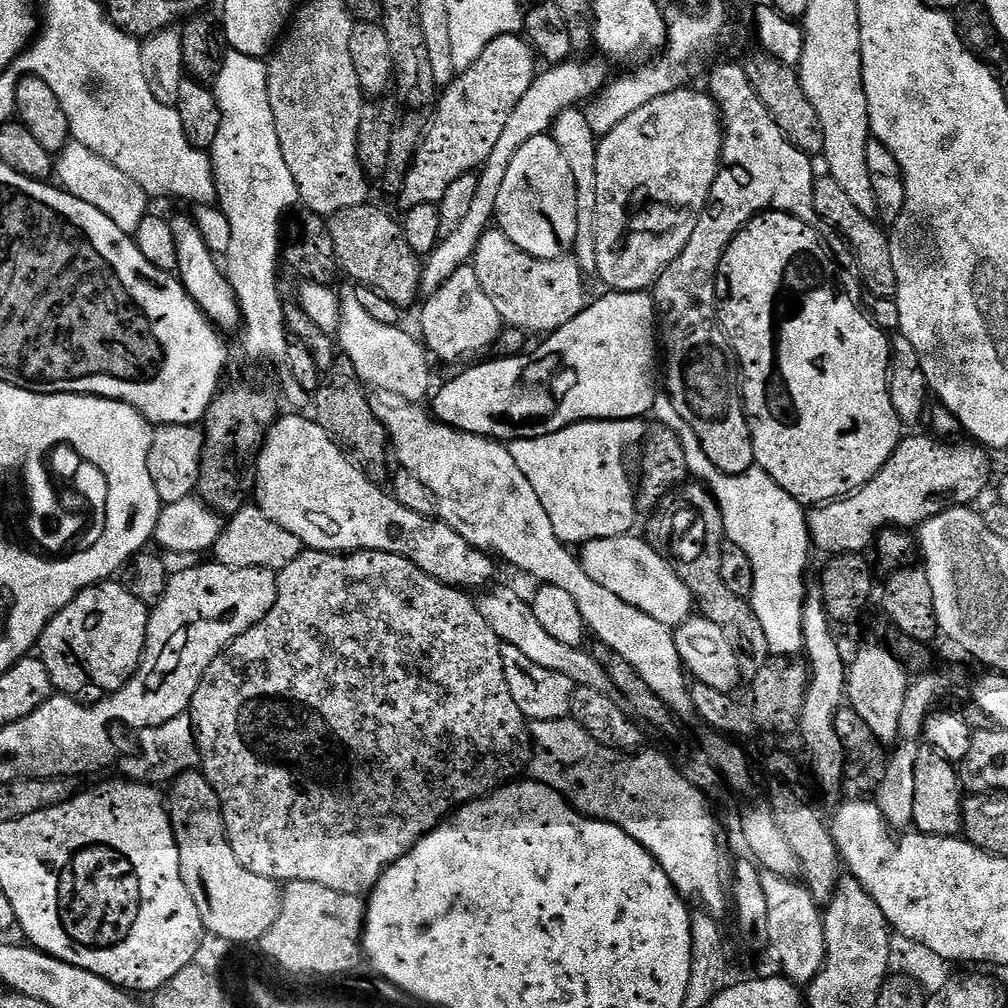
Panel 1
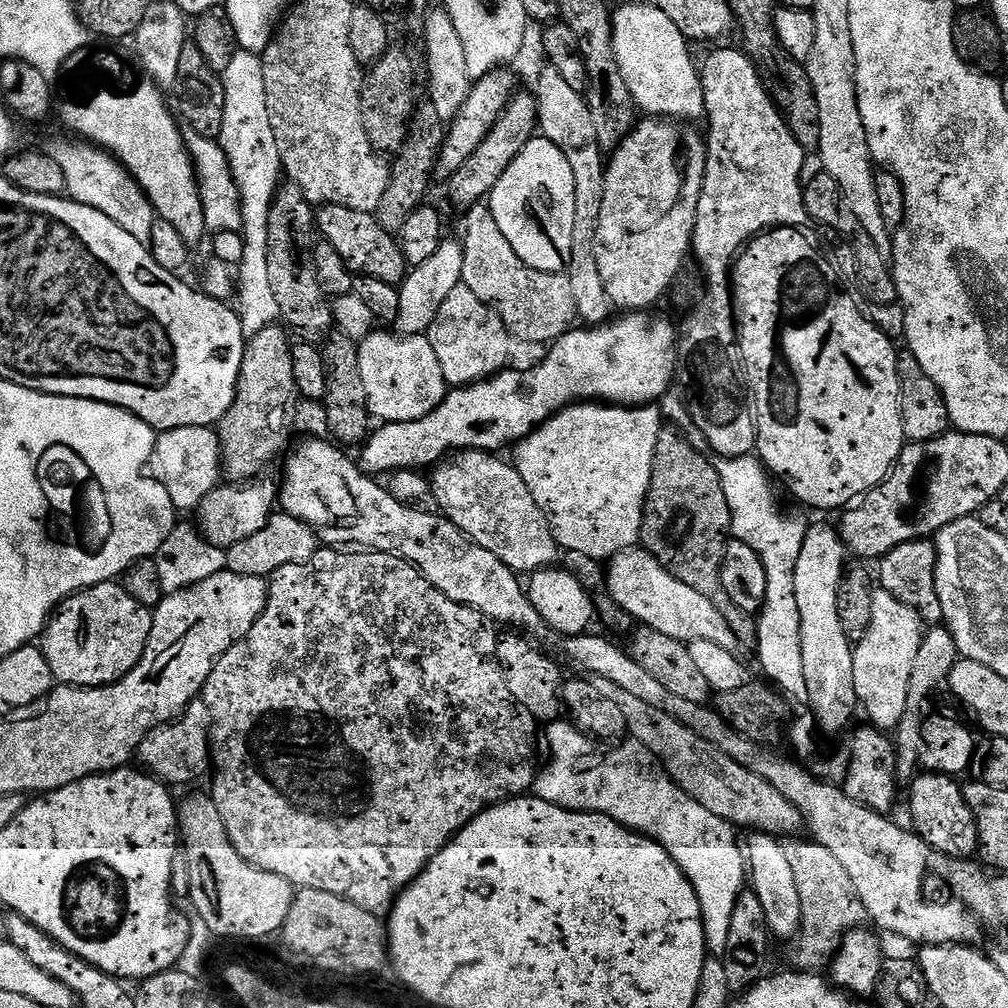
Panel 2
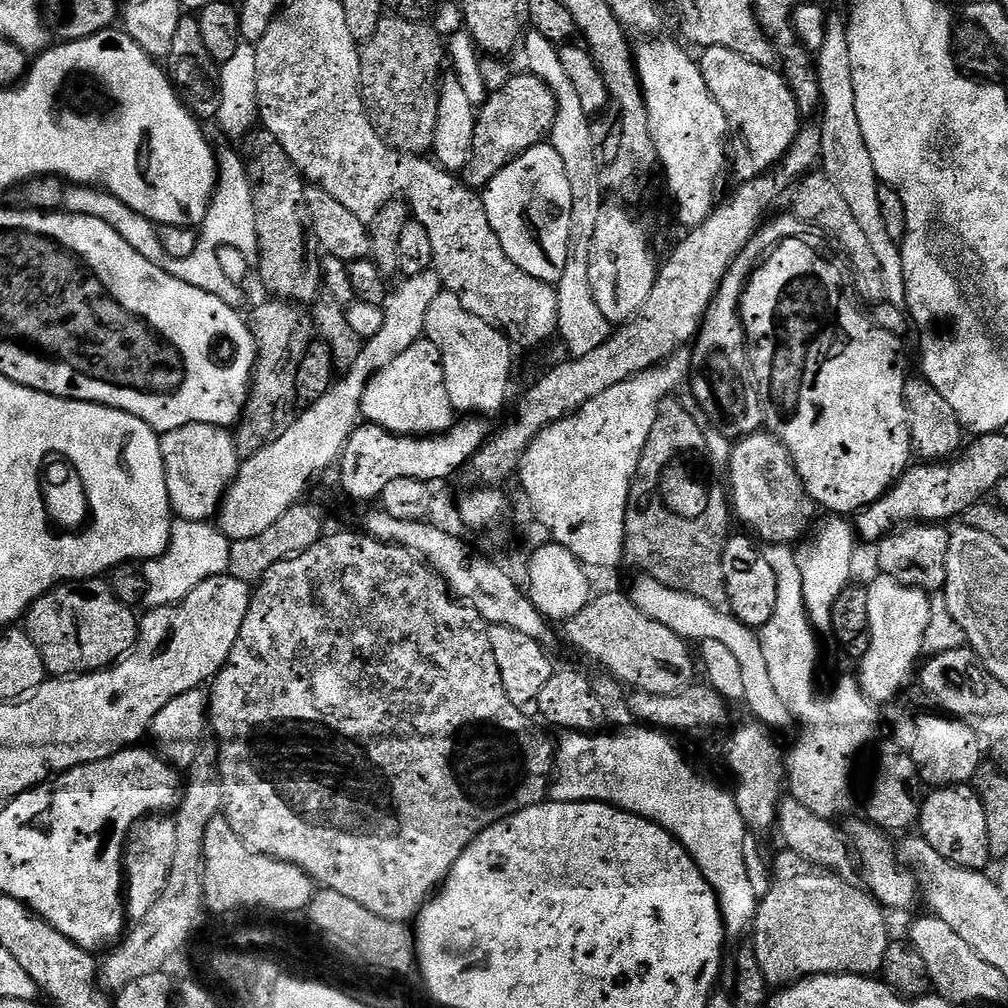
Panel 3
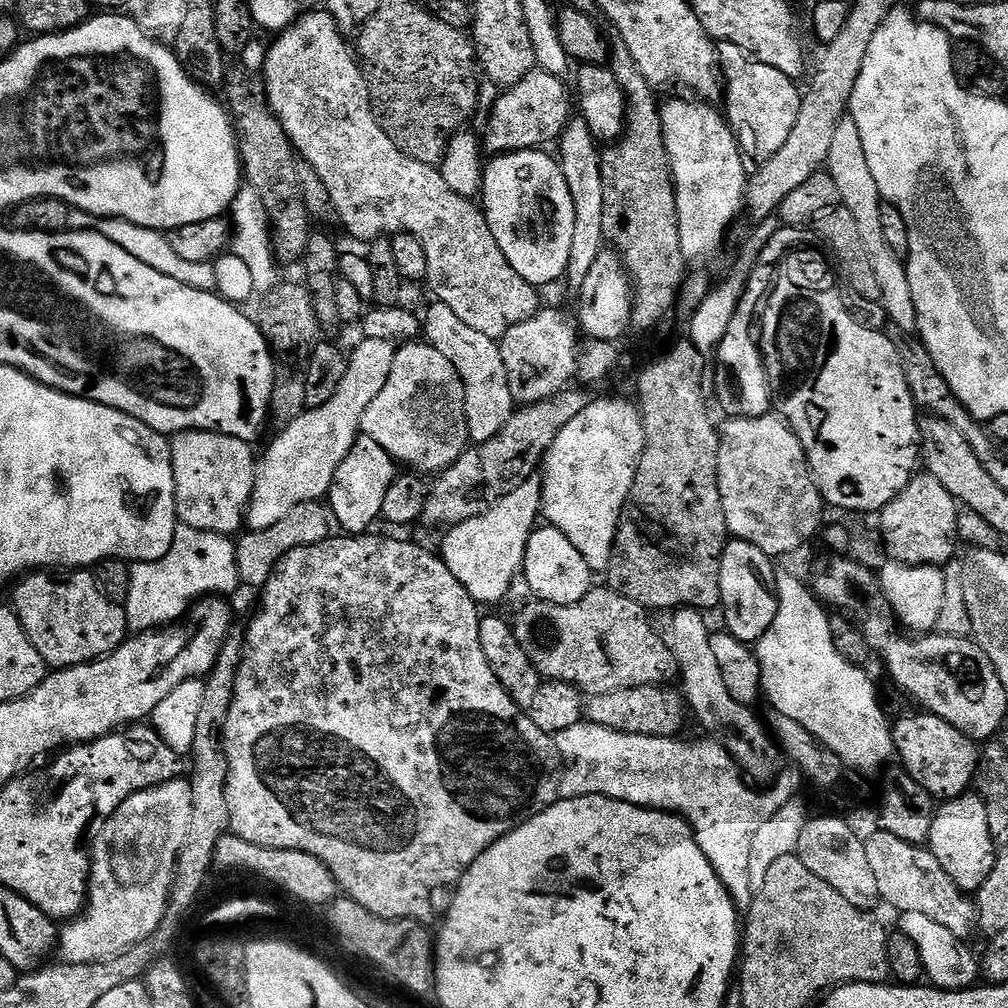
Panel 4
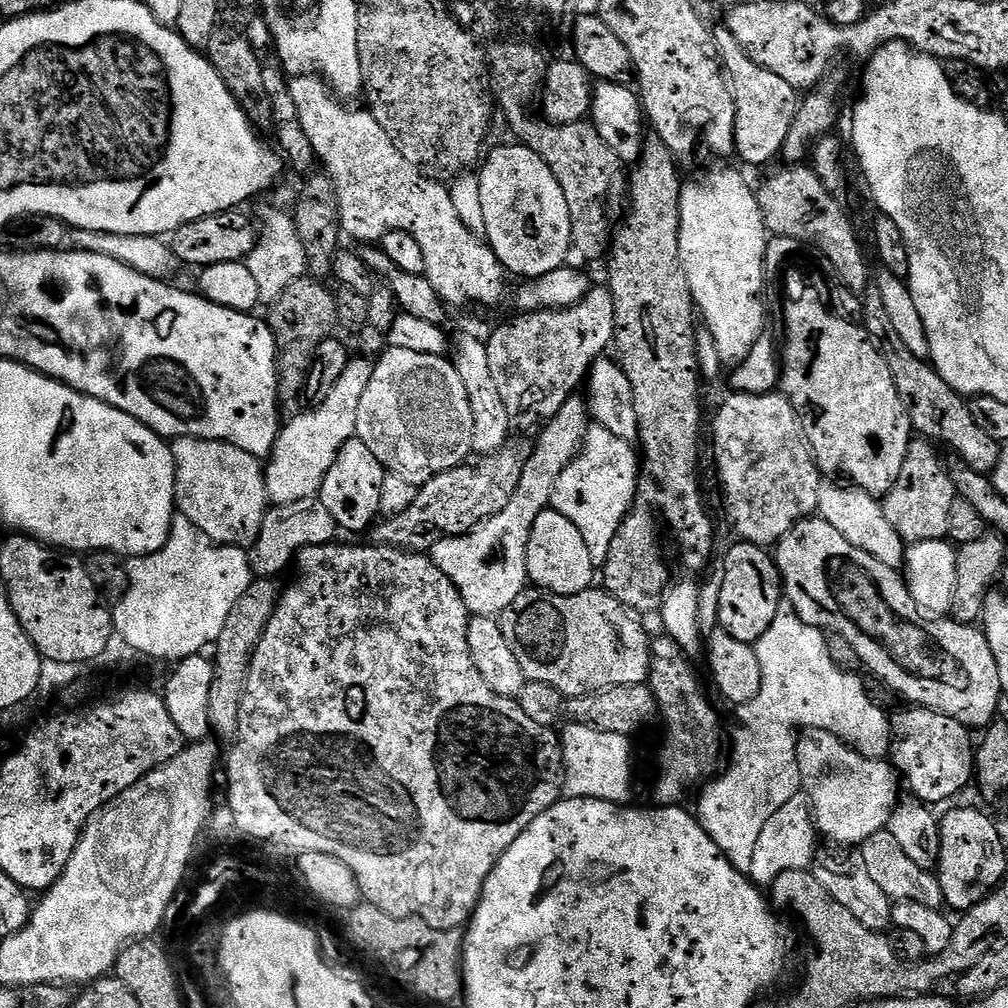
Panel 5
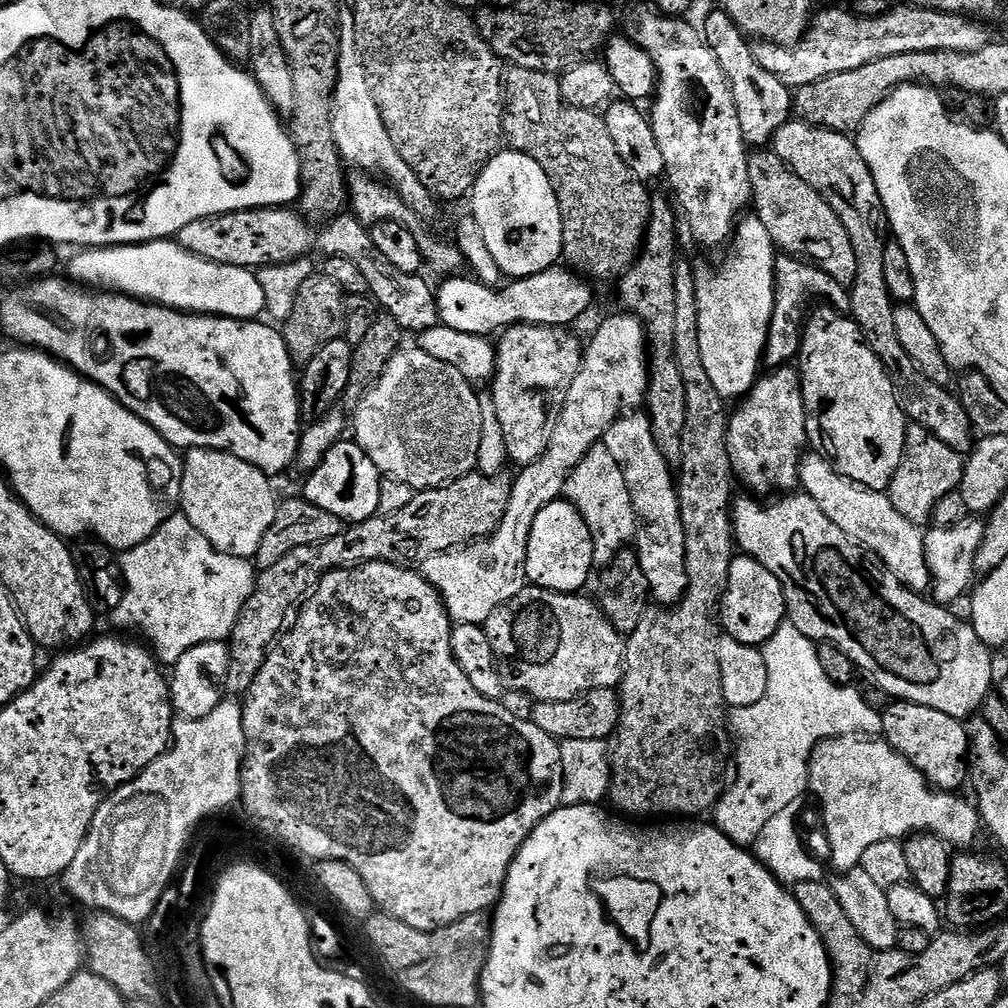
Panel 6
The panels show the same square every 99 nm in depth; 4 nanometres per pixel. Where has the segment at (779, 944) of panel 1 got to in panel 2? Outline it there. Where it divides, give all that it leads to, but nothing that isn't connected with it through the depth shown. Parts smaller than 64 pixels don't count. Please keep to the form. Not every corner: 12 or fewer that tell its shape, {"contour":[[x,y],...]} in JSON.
{"contour":[[753,831],[742,844],[750,888],[771,935],[795,941],[802,898],[783,843]]}

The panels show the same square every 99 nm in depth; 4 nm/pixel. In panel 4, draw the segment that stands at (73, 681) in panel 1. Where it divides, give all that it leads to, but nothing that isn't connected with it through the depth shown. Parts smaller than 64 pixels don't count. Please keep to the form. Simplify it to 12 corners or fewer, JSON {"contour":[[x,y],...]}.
{"contour":[[36,570],[12,611],[53,669],[129,639],[91,571]]}

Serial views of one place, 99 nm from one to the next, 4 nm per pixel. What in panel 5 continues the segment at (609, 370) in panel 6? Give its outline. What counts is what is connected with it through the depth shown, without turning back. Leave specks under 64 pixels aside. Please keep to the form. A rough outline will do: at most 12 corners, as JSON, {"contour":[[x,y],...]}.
{"contour":[[572,395],[539,429],[506,510],[430,558],[472,616],[529,587],[538,514],[576,457],[590,411]]}

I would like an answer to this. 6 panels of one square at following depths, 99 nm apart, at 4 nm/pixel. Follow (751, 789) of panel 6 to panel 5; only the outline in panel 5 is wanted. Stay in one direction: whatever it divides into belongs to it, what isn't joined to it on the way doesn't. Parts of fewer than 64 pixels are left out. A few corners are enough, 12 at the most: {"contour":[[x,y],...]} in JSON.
{"contour":[[781,603],[762,690],[694,808],[739,872],[801,791],[796,728],[871,760],[889,713]]}

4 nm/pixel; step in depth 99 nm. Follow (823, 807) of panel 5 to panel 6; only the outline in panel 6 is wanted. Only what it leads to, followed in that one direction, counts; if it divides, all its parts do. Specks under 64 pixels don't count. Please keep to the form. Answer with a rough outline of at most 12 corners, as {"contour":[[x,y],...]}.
{"contour":[[884,738],[821,740],[811,795],[837,873],[928,833],[968,850],[971,799]]}

